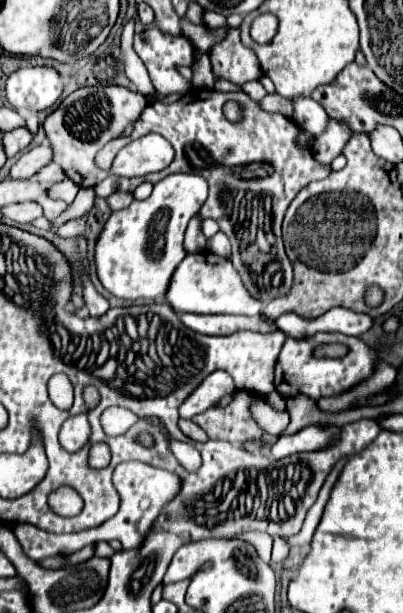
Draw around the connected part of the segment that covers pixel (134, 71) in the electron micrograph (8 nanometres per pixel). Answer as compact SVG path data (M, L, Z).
M126 23L124 31L122 31L122 53L124 53L124 65L126 65L126 77L138 87L140 93L156 93L148 71L144 67L144 63L138 59L134 47L132 47L132 37L134 37L134 23Z

